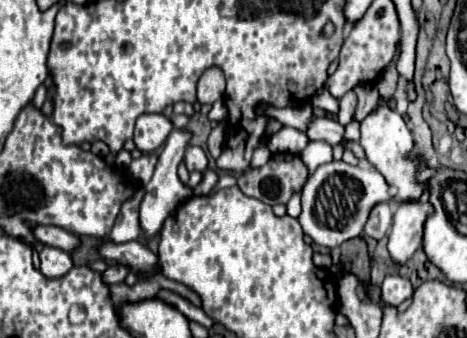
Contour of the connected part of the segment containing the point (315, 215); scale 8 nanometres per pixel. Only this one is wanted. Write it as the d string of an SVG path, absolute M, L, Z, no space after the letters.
M329 162L319 166L301 190L301 214L299 224L315 244L327 248L339 248L345 240L361 236L371 208L389 200L385 178L373 166L351 166L345 162Z

